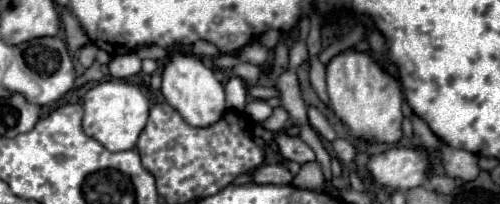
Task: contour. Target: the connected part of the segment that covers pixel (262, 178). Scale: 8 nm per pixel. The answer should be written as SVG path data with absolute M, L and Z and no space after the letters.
M265 164L253 172L253 182L255 184L277 184L277 186L281 186L281 184L293 182L293 176L289 174L287 168L279 166L279 164Z

